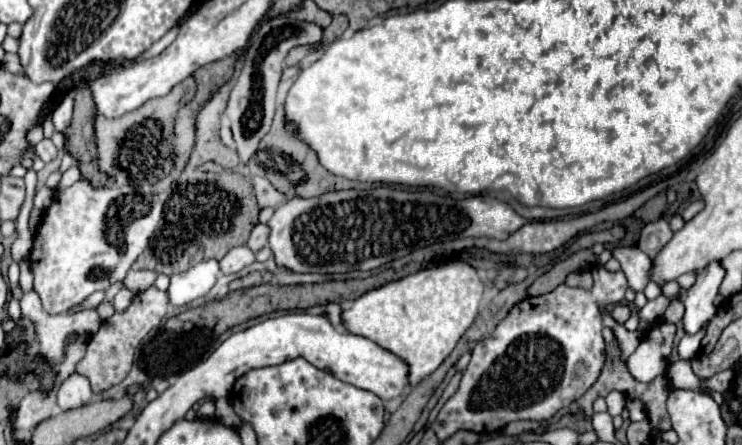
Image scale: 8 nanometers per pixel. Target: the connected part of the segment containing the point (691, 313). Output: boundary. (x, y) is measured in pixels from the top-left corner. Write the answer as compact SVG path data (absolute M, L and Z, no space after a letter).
M715 260L699 272L695 284L687 290L687 294L683 298L685 316L681 320L687 334L697 332L707 320L711 320L715 316L713 300L719 292L723 278L725 278L725 268L721 266L719 260Z

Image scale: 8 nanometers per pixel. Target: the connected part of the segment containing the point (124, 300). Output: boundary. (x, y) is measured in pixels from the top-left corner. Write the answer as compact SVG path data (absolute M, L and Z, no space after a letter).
M123 288L117 296L115 296L115 300L113 300L113 306L115 306L115 310L117 312L123 312L129 304L131 304L131 300L135 298L135 294L131 292L131 290L127 290L127 288Z

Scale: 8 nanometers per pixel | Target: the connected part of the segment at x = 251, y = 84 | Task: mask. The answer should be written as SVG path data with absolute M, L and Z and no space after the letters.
M269 18L265 20L253 34L249 48L245 52L245 62L241 74L235 80L231 90L227 116L231 120L233 138L239 150L241 162L247 162L259 146L259 140L269 132L273 116L275 116L275 98L277 86L283 72L285 56L297 46L319 46L323 38L323 28L315 22L303 22L295 18Z

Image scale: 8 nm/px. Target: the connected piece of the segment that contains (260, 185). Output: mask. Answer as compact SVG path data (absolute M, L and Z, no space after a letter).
M253 178L253 186L255 186L255 196L261 208L267 208L267 206L277 208L279 204L287 202L287 196L279 192L267 178Z

